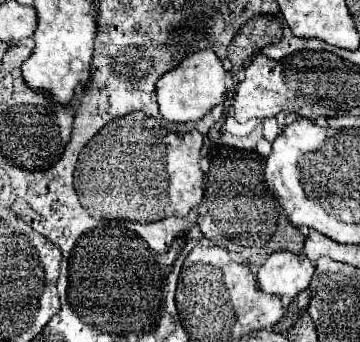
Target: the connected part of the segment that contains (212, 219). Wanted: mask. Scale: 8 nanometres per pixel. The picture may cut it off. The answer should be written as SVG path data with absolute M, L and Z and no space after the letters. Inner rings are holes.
M213 148L211 164L205 174L205 196L199 204L199 224L205 238L227 248L245 264L263 264L267 256L279 250L299 254L305 234L287 220L283 208L271 196L263 178L265 158L257 152L237 148Z

